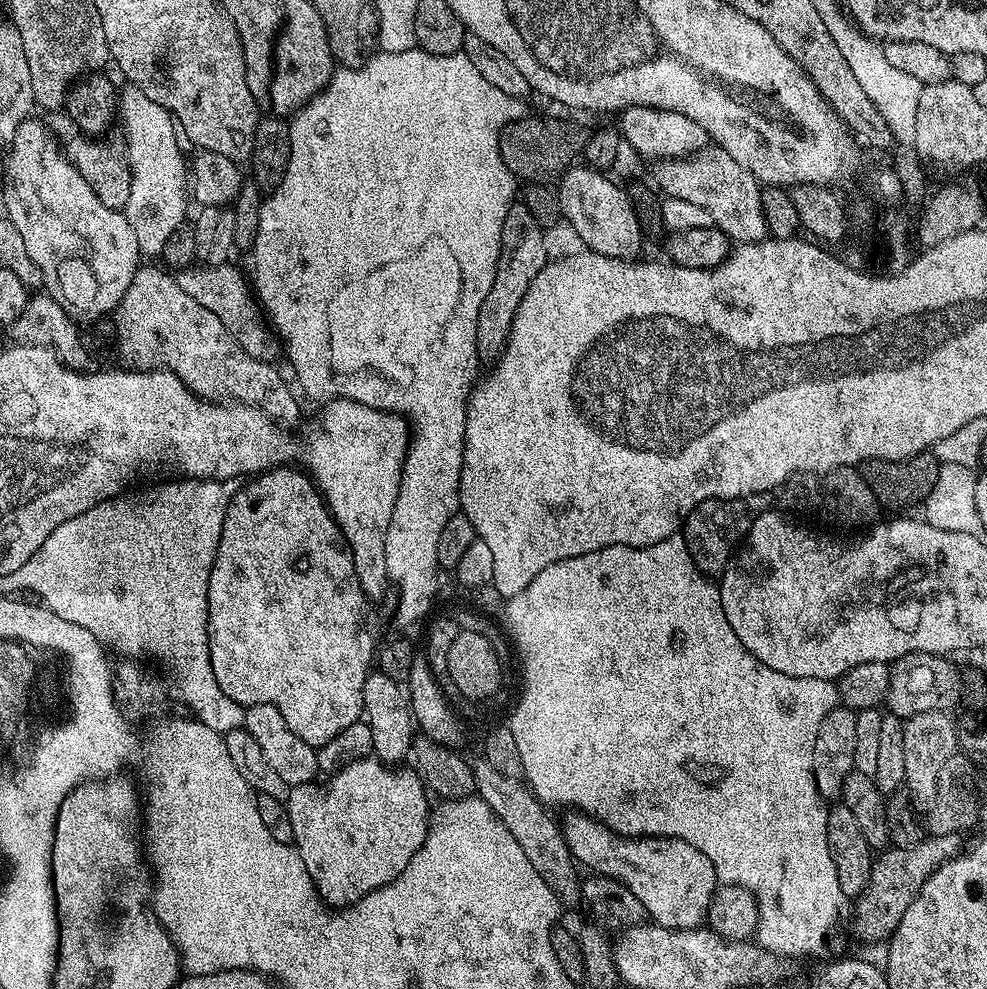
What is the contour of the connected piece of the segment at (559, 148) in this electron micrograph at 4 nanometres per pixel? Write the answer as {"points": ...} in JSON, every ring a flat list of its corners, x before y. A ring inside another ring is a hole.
{"points":[[529,115,523,120,515,120,500,133,500,153,502,160,513,176,521,181,529,180,532,186,548,186,551,180,573,167,572,160,584,150,585,133,563,124,560,120,543,120,540,116],[524,179,524,180,523,180]]}

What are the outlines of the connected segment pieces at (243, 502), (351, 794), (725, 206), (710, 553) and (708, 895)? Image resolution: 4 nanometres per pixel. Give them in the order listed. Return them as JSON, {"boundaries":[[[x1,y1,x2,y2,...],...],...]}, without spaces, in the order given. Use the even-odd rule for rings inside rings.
{"boundaries":[[[269,468,251,477,236,491,226,510,216,561,210,570,208,645,214,678,229,698,245,706,278,706,286,726,302,742,318,749,361,719,363,686,373,671,378,643,373,605,360,589,344,535,311,475,294,469]],[[377,758,356,760,353,764,347,764,347,766,340,769,339,772,331,773,327,778,324,778,324,781,321,779,319,782,294,784,289,787,286,807,288,807,288,824,292,827,293,838,291,837,291,839,294,841,294,847,296,851,300,853,302,862,310,874,312,884,316,887,317,894,319,894,321,900,324,901,327,907,333,910,347,908,350,904,357,904,366,894,370,894,374,890,378,890,387,884,393,884,402,874,405,863,412,860,414,856,423,849,424,839,426,839,426,841,429,839,429,789,426,787,419,772,413,770,411,767,408,767,409,769,402,768,404,767,399,768,393,766,391,763,384,763]],[[709,146,694,156,657,163,655,168,655,183,665,197,677,196,705,208,712,215,715,227,724,231,729,241,753,244,769,235,760,197,760,181,750,174,746,166,734,162,734,158,730,158,730,154,721,148]],[[761,494,734,500,707,500,694,506,692,513,683,517,682,535,698,570,706,574,723,573,747,537,753,520,759,513,773,507,772,498,771,495]],[[568,814,565,820,562,820,562,831,564,841,570,850,573,860,577,865,588,867,587,871,592,874,609,876,615,880,620,880,642,902,647,919,654,924,661,924,667,928,698,928,708,919,708,910,712,899,716,894,718,881,716,871,702,854,690,842,684,839,670,838,669,836,620,836,616,832,611,832,603,822,594,816,587,814]]]}

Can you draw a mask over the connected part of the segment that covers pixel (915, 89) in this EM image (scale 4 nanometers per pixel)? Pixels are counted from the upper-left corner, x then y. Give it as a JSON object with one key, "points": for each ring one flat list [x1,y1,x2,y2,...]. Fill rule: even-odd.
{"points":[[825,7,823,14,826,30,830,30,830,38,838,42,838,50,842,50,842,58,850,62,850,70,854,70,859,84,862,85,862,90,866,90,870,102,878,106,882,118,886,118,886,126,890,126,896,144,914,145,914,121,918,119,918,98,922,98,924,85,920,84,918,78,913,78,911,74,897,70,886,59,883,47,875,39,865,36,851,19,842,15,842,12,842,17,840,17,838,9]]}

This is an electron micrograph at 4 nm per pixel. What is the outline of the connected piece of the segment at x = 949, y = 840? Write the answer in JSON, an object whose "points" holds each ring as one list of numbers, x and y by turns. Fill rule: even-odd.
{"points":[[942,834,941,836,929,835,909,848,889,847,881,851,873,859,870,882,861,896,855,897,856,917,852,920,852,928,860,940,872,940,868,942,887,941,902,922,902,914,910,910,910,902,922,890,924,883,947,860,953,860,962,851,961,834]]}

